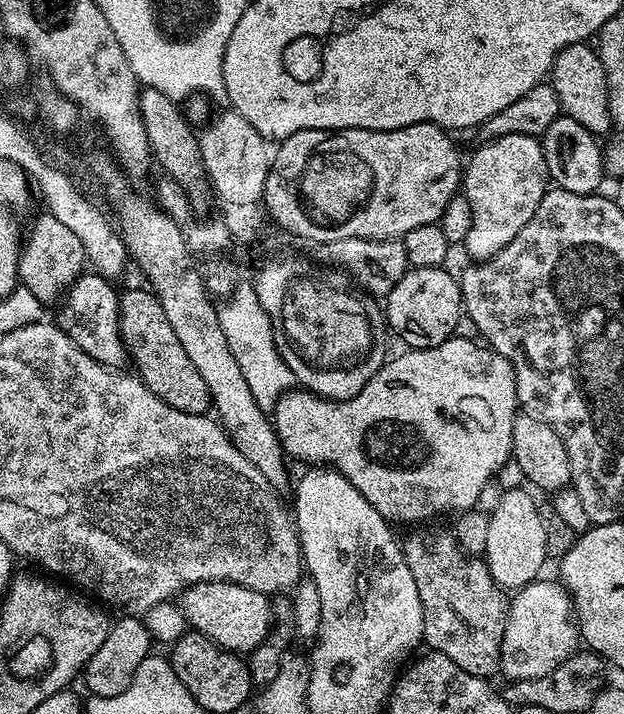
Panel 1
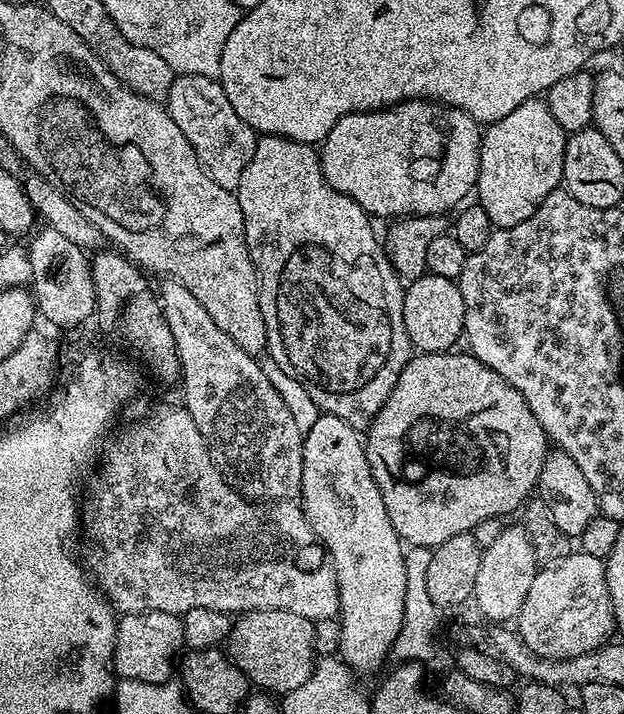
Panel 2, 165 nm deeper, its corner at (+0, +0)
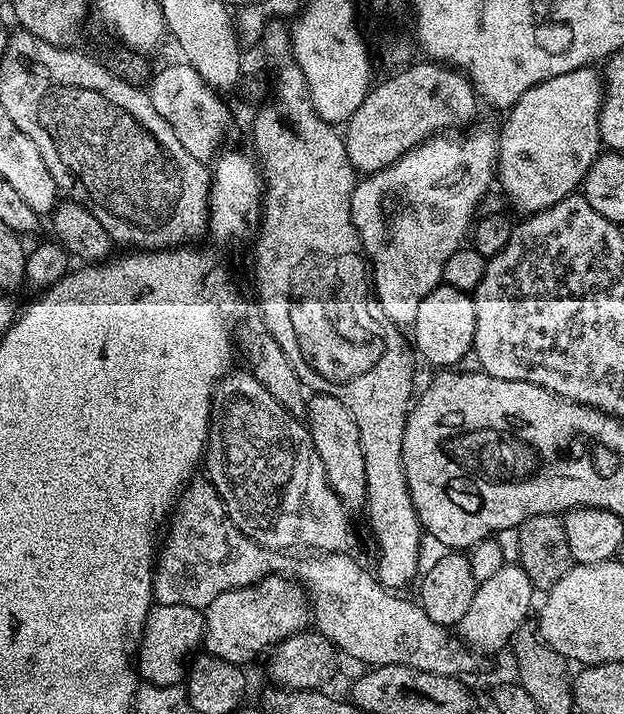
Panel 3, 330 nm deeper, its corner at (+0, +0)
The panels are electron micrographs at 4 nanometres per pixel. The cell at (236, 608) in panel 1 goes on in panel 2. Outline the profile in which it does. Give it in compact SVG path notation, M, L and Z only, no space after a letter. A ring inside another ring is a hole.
M253 610L235 617L232 633L226 641L227 655L231 656L244 672L249 685L263 690L269 694L287 694L293 692L310 678L316 668L317 655L314 650L314 624L313 621L302 618L302 614L290 614L290 610Z

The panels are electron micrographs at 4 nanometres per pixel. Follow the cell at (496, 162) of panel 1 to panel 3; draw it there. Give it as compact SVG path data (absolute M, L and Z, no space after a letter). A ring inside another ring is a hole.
M589 66L558 74L558 78L550 78L526 90L526 94L507 109L505 116L508 117L498 128L496 174L499 191L509 205L512 203L518 211L524 212L520 214L546 210L583 185L584 175L602 151L602 101L601 73Z

